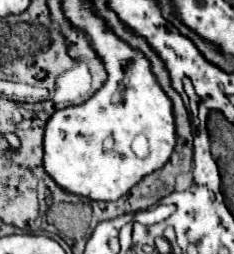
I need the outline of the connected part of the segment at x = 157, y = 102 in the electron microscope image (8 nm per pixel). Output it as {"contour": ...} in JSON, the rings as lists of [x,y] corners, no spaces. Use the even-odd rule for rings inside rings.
{"contour":[[[87,16],[87,30],[89,30],[91,46],[97,50],[99,58],[105,62],[109,78],[103,84],[103,88],[97,90],[87,102],[57,110],[49,118],[45,126],[45,170],[67,192],[81,194],[91,200],[119,200],[141,178],[145,178],[147,174],[167,164],[177,144],[175,118],[173,118],[171,98],[163,92],[161,84],[151,72],[151,62],[143,52],[131,48],[125,40],[121,40],[101,17]],[[139,134],[149,136],[149,156],[145,158],[139,158],[131,148],[135,136]]]}

